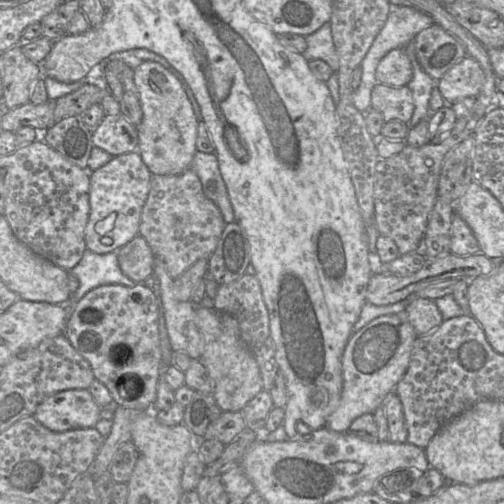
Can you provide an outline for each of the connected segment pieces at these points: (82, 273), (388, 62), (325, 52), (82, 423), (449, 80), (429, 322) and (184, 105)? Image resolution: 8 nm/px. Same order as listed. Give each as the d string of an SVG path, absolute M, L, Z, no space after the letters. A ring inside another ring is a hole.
M88 249L85 250L82 259L80 262L73 267L70 271L73 275L77 277L79 280L78 289L71 294L71 298L67 303L64 304L56 304L56 305L64 305L67 309L68 313L73 310L76 306L76 303L90 290L102 286L102 285L124 285L127 287L134 287L138 285L136 281L133 281L129 277L123 274L120 269L118 263L117 252L110 252L106 254L97 254Z
M404 48L388 52L379 62L375 74L379 83L401 87L407 86L413 77L413 68Z
M329 22L324 23L315 32L306 35L307 47L301 54L309 60L321 59L325 61L334 72L338 71L339 62L332 38L332 30Z
M70 389L48 396L33 415L51 431L65 432L95 427L102 409L88 389Z
M466 56L451 67L441 79L438 88L451 105L467 97L476 97L485 79L485 71L471 56Z
M415 296L403 311L418 336L429 334L444 321L434 300Z
M141 61L134 68L142 120L138 130L138 152L154 175L178 175L191 168L197 151L198 119L180 81L161 64Z

